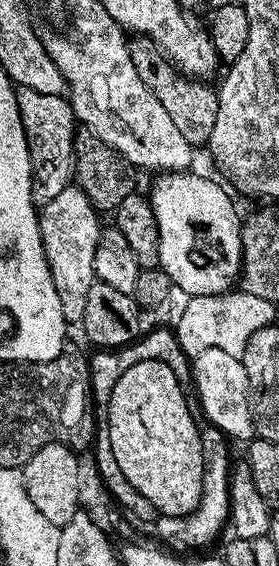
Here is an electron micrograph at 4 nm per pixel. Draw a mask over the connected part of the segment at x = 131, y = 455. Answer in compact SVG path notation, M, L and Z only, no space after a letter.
M141 360L136 366L128 366L123 377L109 385L104 411L104 430L112 442L112 454L117 464L124 470L124 478L128 478L128 482L132 482L132 486L136 486L136 490L140 490L140 494L144 494L150 505L163 516L189 516L196 511L202 497L204 450L200 446L198 420L188 410L184 390L180 390L172 366L163 360Z

